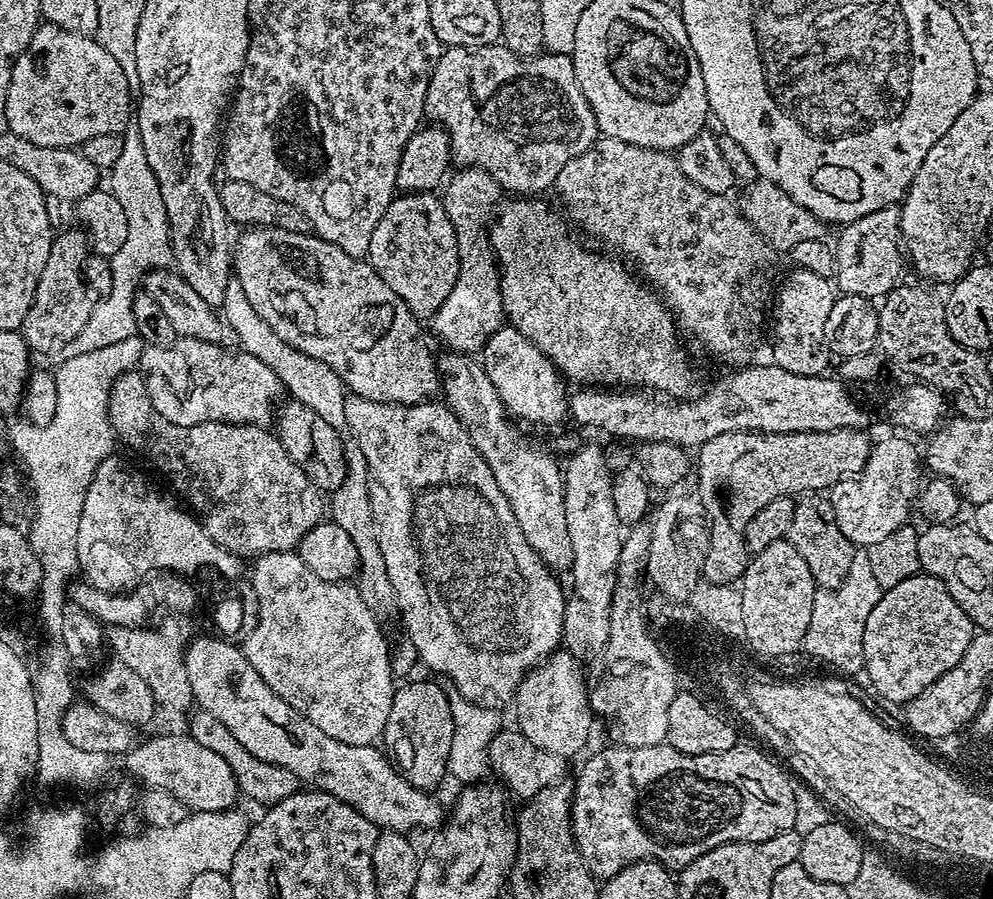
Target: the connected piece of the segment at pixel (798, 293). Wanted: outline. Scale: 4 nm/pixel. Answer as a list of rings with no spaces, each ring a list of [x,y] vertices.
[[[793,269],[779,285],[774,310],[773,365],[798,376],[820,376],[827,370],[832,355],[825,344],[824,327],[836,299],[831,281],[809,271]]]

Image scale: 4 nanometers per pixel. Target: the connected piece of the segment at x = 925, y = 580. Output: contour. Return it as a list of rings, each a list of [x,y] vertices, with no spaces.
[[[917,574],[885,591],[866,618],[864,666],[872,688],[884,700],[907,706],[966,654],[974,635],[972,619],[938,578]]]

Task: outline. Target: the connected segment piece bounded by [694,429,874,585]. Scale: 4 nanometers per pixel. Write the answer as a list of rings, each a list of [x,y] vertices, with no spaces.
[[[851,429],[773,436],[731,432],[701,444],[700,465],[695,465],[694,476],[700,479],[700,500],[712,523],[712,545],[706,548],[703,575],[714,584],[739,581],[750,561],[746,537],[755,516],[779,496],[820,494],[823,488],[831,490],[840,480],[859,476],[874,445],[864,435],[863,431]]]

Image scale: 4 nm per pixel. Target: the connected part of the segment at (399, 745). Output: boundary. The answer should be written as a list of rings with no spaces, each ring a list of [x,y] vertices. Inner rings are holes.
[[[428,680],[404,682],[400,689],[391,693],[388,701],[388,717],[382,737],[382,748],[389,760],[396,766],[396,771],[406,782],[421,790],[436,790],[440,779],[446,776],[445,764],[450,756],[450,746],[454,739],[454,718],[451,716],[449,693],[444,693],[436,684]]]

